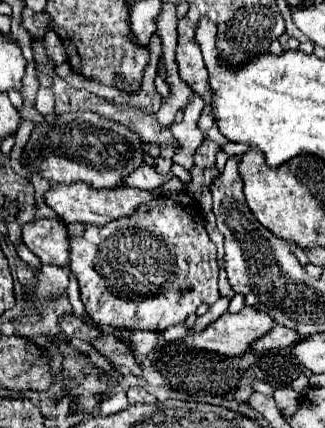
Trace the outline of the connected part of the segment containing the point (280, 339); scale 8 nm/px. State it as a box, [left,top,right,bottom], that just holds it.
[252,326,302,352]

